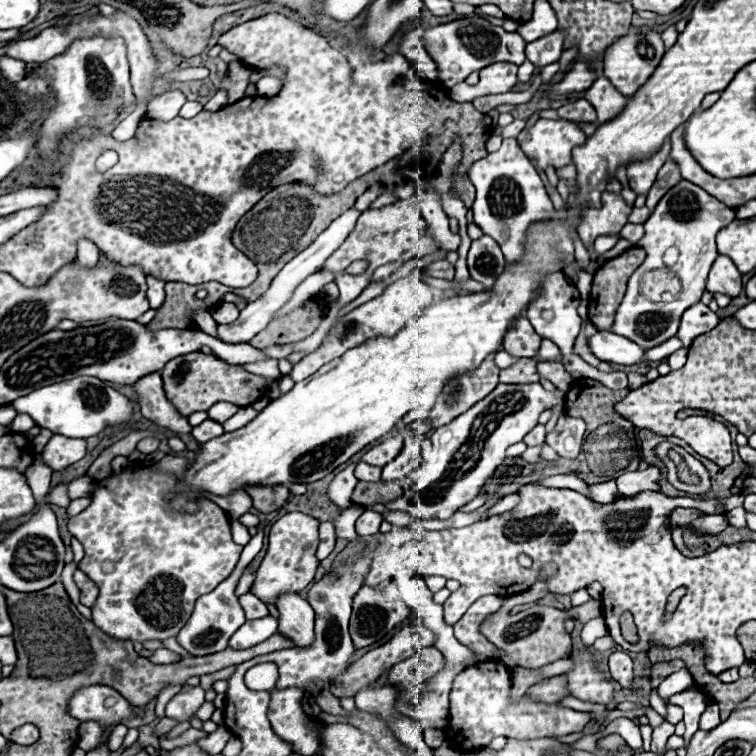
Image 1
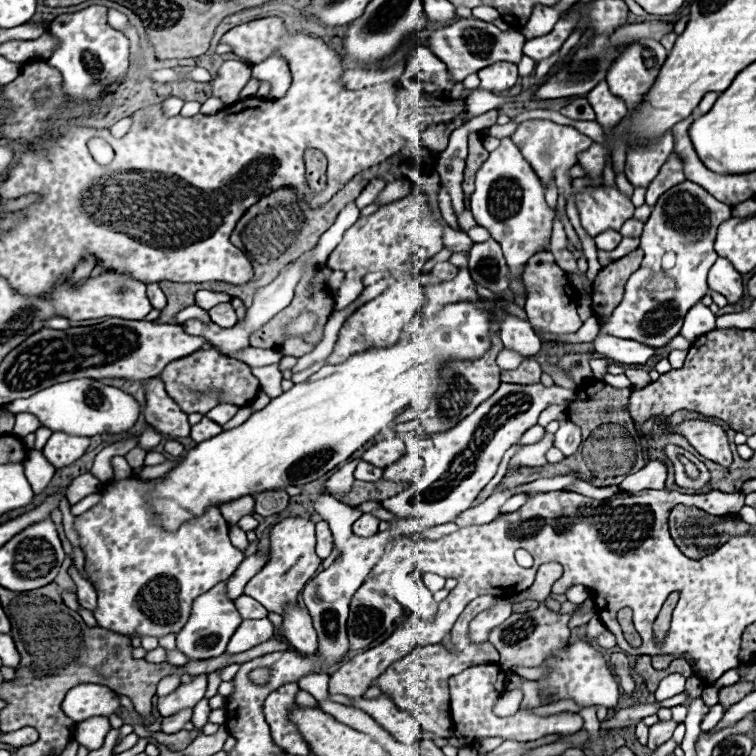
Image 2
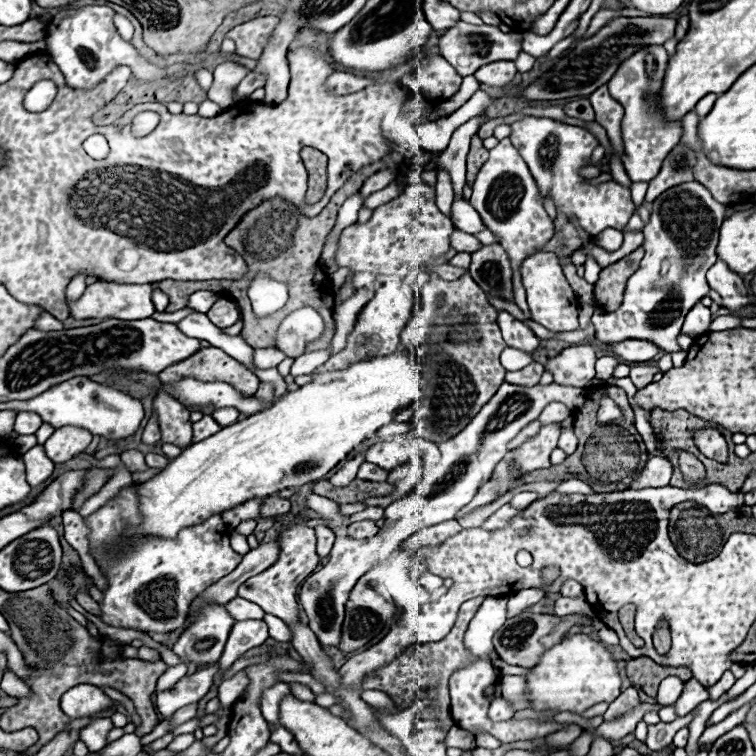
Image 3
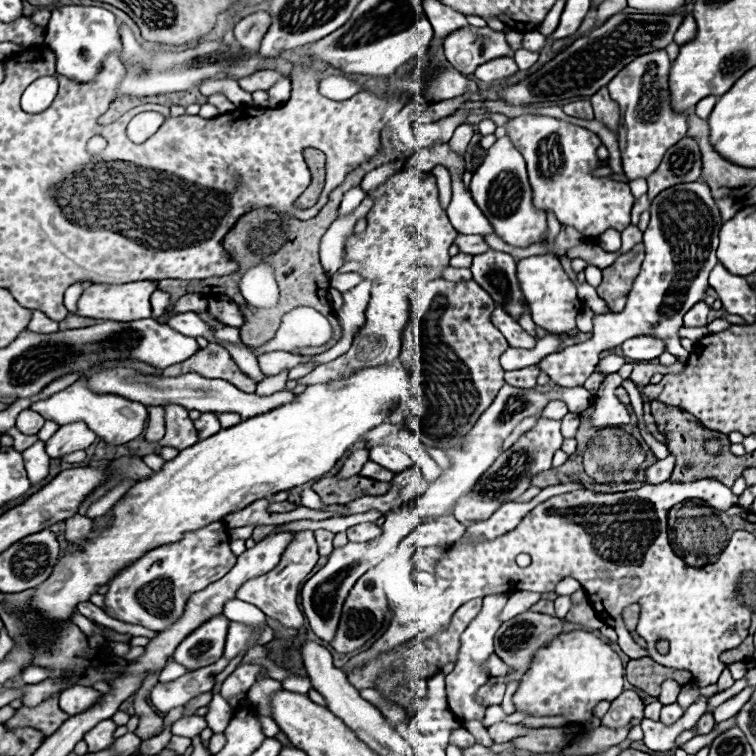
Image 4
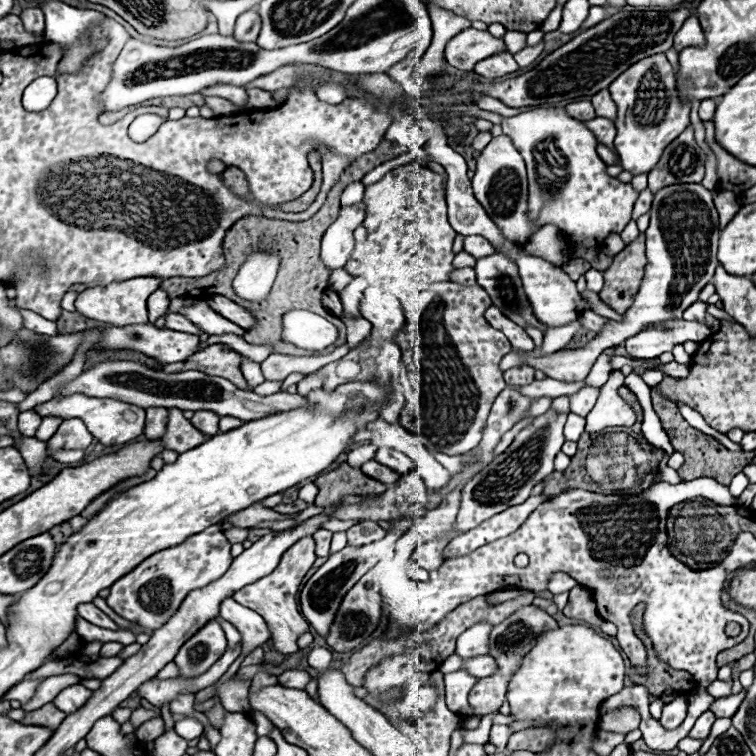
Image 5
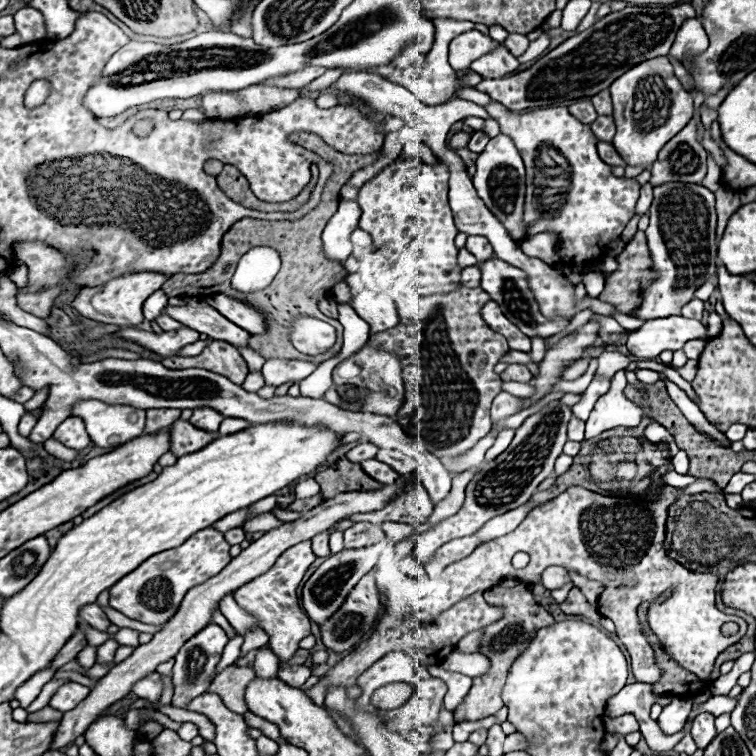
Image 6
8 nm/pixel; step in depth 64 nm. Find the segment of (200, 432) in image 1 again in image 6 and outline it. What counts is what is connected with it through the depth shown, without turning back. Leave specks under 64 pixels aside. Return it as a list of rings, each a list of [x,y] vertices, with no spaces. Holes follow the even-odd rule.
[[[194,408],[194,410],[192,410],[192,418],[190,418],[190,422],[192,422],[196,428],[208,430],[208,432],[218,430],[222,420],[224,420],[222,414],[220,414],[218,410],[212,410],[212,408]]]

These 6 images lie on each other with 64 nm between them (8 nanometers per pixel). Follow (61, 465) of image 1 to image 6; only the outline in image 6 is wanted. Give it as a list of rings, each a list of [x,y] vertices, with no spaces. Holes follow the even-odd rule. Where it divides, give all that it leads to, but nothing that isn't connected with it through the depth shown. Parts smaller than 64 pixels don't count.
[[[70,416],[66,418],[54,432],[54,438],[58,442],[62,442],[64,446],[68,448],[74,448],[74,450],[82,450],[90,444],[90,436],[86,432],[86,424],[80,416]]]

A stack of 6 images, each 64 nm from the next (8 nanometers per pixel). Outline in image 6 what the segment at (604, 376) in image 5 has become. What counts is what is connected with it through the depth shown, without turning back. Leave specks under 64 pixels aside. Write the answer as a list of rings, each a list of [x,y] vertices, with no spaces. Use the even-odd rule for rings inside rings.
[[[606,350],[606,352],[602,352],[602,354],[598,356],[598,370],[596,370],[596,374],[598,374],[598,376],[608,376],[608,378],[612,378],[614,372],[624,370],[630,362],[632,362],[632,356],[626,356],[626,354],[616,352],[616,350],[614,350],[614,352]]]

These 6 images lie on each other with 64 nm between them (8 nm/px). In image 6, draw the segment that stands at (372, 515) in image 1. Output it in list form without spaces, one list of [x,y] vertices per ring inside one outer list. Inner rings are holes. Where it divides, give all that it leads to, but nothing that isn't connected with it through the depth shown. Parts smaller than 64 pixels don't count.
[[[356,522],[348,530],[344,530],[344,548],[366,548],[380,540],[384,540],[382,528],[370,522]]]

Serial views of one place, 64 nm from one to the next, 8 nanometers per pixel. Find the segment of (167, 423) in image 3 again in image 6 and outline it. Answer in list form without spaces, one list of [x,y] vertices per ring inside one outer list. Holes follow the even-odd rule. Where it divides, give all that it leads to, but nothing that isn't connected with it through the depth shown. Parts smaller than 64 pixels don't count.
[[[176,420],[172,424],[172,436],[170,436],[170,452],[174,456],[186,456],[186,452],[198,452],[198,448],[204,448],[214,440],[218,432],[206,432],[202,428],[192,426],[186,420]]]

